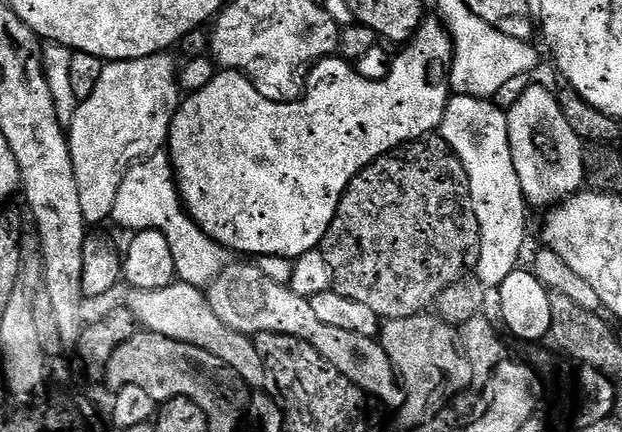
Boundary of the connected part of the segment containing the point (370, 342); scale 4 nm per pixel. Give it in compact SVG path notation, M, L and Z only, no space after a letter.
M227 263L222 273L205 289L206 301L216 312L216 318L232 330L245 336L258 338L261 332L275 332L278 336L288 336L291 341L303 339L320 352L348 382L355 384L367 397L379 400L382 404L401 405L404 389L398 371L388 358L384 346L375 337L364 334L351 334L349 330L339 330L328 326L316 318L309 299L294 292L293 287L272 282L255 263Z

